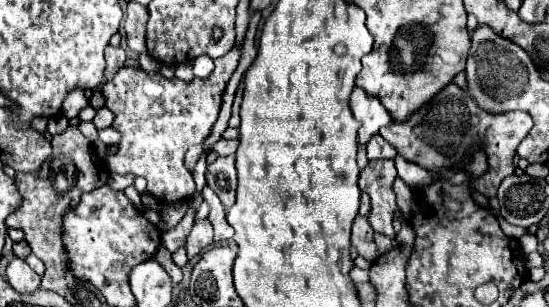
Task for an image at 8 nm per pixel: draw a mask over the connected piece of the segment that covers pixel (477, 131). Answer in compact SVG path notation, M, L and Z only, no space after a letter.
M451 83L443 91L439 91L429 101L427 107L413 113L405 123L391 123L383 127L379 133L385 141L389 141L397 149L401 157L435 173L443 173L443 169L449 169L457 161L465 159L471 145L475 145L475 141L483 141L489 171L483 177L479 177L473 185L485 197L495 197L501 181L507 175L513 175L515 149L527 137L527 133L531 131L531 125L533 125L531 117L523 111L509 111L509 113L493 115L493 113L479 109L479 105L471 99L467 91Z

